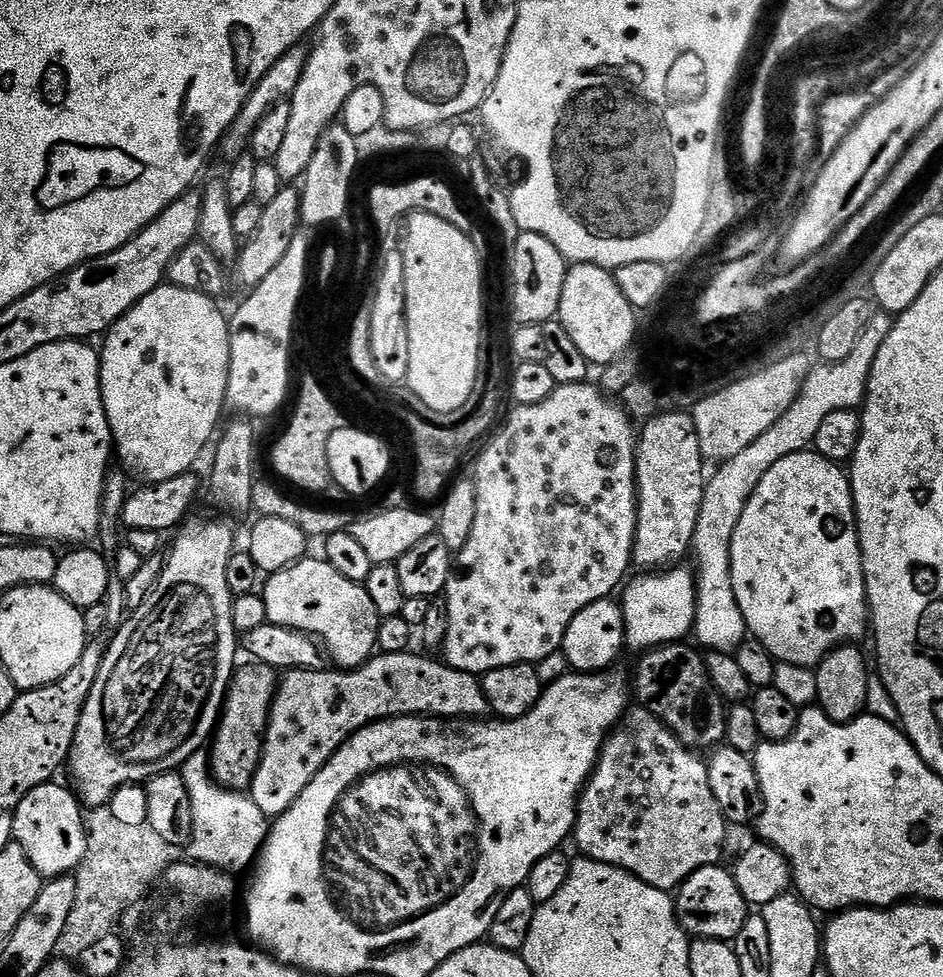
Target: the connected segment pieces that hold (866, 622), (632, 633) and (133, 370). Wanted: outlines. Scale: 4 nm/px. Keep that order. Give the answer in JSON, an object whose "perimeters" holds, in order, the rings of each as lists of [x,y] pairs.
{"perimeters":[[[[805,450],[798,454],[790,454],[775,462],[766,472],[766,476],[758,483],[752,497],[746,502],[742,518],[734,530],[732,542],[732,581],[734,582],[734,598],[738,598],[738,606],[742,606],[742,618],[746,622],[751,639],[757,640],[773,656],[777,662],[797,664],[799,667],[811,669],[834,648],[856,642],[863,632],[870,628],[870,609],[868,591],[864,585],[864,559],[860,553],[860,533],[856,530],[856,503],[852,500],[852,485],[845,469],[832,460],[818,455],[814,450]]],[[[684,567],[636,574],[640,576],[633,575],[623,585],[624,639],[629,649],[651,650],[662,644],[675,644],[692,632],[696,621],[696,574],[691,567]]],[[[161,286],[155,288],[146,298],[142,298],[128,311],[118,323],[109,328],[103,337],[104,348],[100,353],[100,389],[102,390],[102,402],[106,410],[106,418],[110,422],[112,442],[115,455],[121,460],[122,468],[129,477],[137,476],[140,482],[157,484],[163,480],[169,480],[175,476],[189,471],[192,463],[204,452],[204,447],[217,435],[216,423],[220,420],[220,411],[225,411],[228,399],[228,371],[230,370],[230,337],[228,334],[229,321],[220,313],[217,301],[211,296],[203,296],[201,292],[191,292],[185,288],[175,286]]]]}

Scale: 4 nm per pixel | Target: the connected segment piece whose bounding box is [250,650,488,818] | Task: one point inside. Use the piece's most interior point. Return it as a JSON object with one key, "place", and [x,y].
{"place":[330,706]}

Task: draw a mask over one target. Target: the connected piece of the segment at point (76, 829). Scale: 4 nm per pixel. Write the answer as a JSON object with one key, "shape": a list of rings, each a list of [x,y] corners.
{"shape":[[[56,783],[39,784],[37,788],[30,789],[22,798],[12,823],[13,841],[20,844],[22,850],[26,850],[26,858],[30,858],[34,870],[38,870],[38,874],[42,878],[60,877],[75,873],[84,860],[88,845],[86,816],[84,812],[80,813],[82,804],[77,793],[71,787],[68,787],[69,789],[63,788],[62,785]]]}

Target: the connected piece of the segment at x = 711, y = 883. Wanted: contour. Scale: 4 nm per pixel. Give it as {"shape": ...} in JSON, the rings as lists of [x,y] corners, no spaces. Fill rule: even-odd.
{"shape":[[[724,866],[703,868],[690,878],[686,878],[674,896],[676,919],[689,937],[705,940],[735,941],[738,930],[742,930],[742,922],[750,914],[750,905],[742,898],[742,890],[738,890],[738,882],[731,871]]]}

